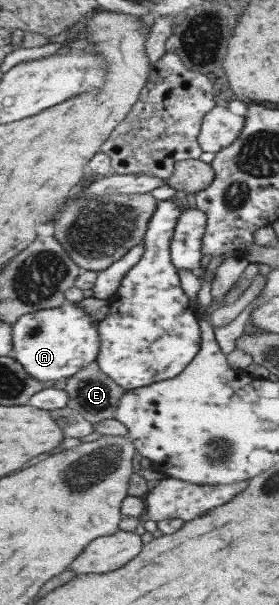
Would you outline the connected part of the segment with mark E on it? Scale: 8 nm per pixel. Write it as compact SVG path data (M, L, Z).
M100 364L87 365L71 382L67 381L65 391L70 394L68 407L82 413L93 424L114 419L121 397L127 390L110 378Z

